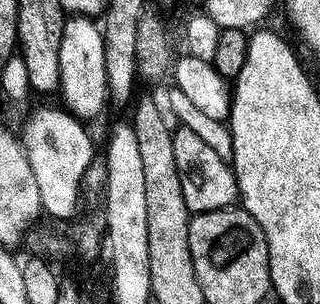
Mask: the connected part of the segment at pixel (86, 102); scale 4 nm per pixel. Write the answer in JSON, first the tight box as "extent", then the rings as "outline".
{"extent":[60,16,110,120],"outline":[[[73,16],[64,26],[63,40],[60,41],[60,78],[61,97],[64,107],[80,120],[97,118],[110,103],[109,82],[107,74],[107,52],[105,51],[105,35],[102,27],[97,26],[92,17]]]}

